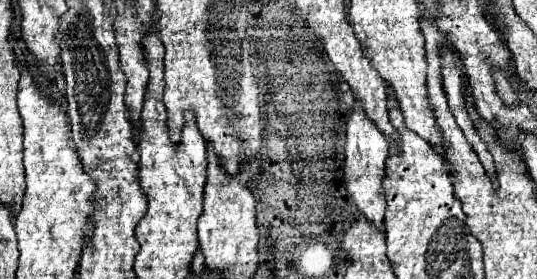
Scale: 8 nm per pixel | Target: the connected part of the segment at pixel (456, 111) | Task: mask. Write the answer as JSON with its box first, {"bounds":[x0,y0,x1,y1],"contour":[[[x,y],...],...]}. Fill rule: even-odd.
{"bounds":[440,50,496,180],"contour":[[[440,50],[440,52],[442,52],[442,88],[446,92],[450,112],[454,114],[454,118],[456,118],[460,130],[464,132],[466,140],[470,142],[472,150],[478,154],[482,166],[486,168],[486,174],[494,180],[494,176],[496,176],[494,160],[486,148],[486,142],[476,132],[476,126],[466,110],[466,90],[470,84],[466,78],[466,70],[460,64],[462,60],[458,54],[450,54],[450,50]]]}

